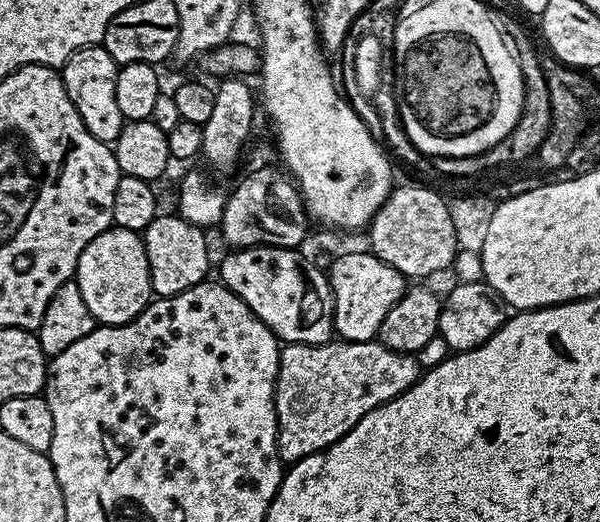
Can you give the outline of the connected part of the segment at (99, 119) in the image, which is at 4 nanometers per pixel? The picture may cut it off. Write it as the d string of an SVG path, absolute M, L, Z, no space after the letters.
M104 45L88 46L76 50L59 73L63 80L63 88L67 88L67 96L71 96L71 104L75 104L75 112L79 112L79 120L95 136L95 140L110 144L119 140L119 132L123 132L126 120L123 112L119 112L119 104L115 100L115 80L119 63L107 52Z

